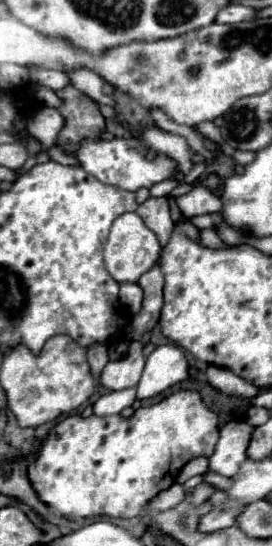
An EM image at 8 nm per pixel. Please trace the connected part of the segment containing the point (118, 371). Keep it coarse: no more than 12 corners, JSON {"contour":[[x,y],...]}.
{"contour":[[140,341],[122,359],[110,359],[100,373],[106,389],[136,387],[146,363]]}

